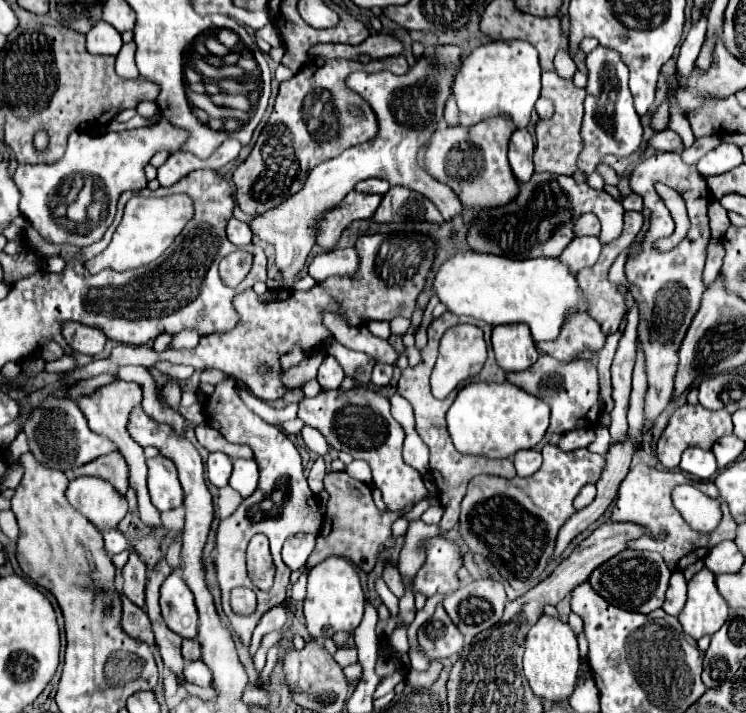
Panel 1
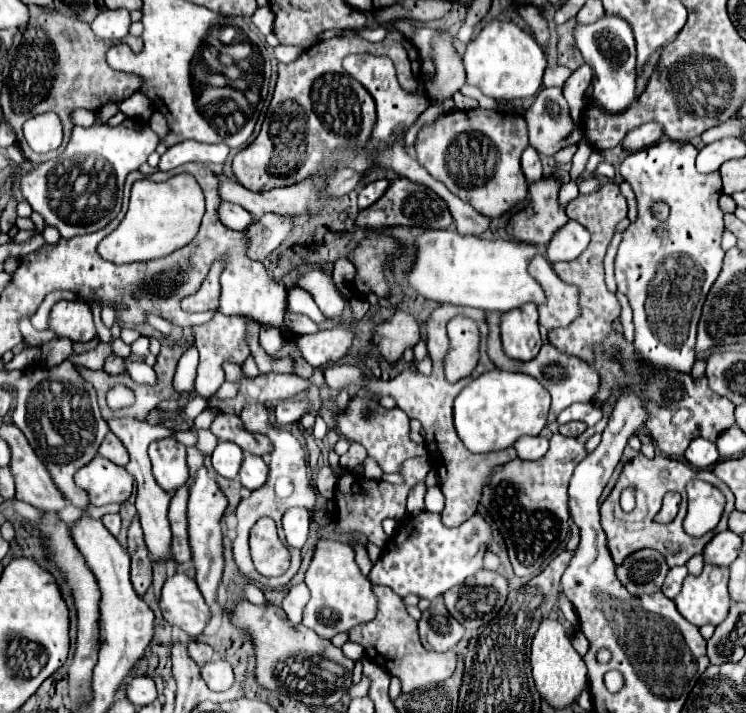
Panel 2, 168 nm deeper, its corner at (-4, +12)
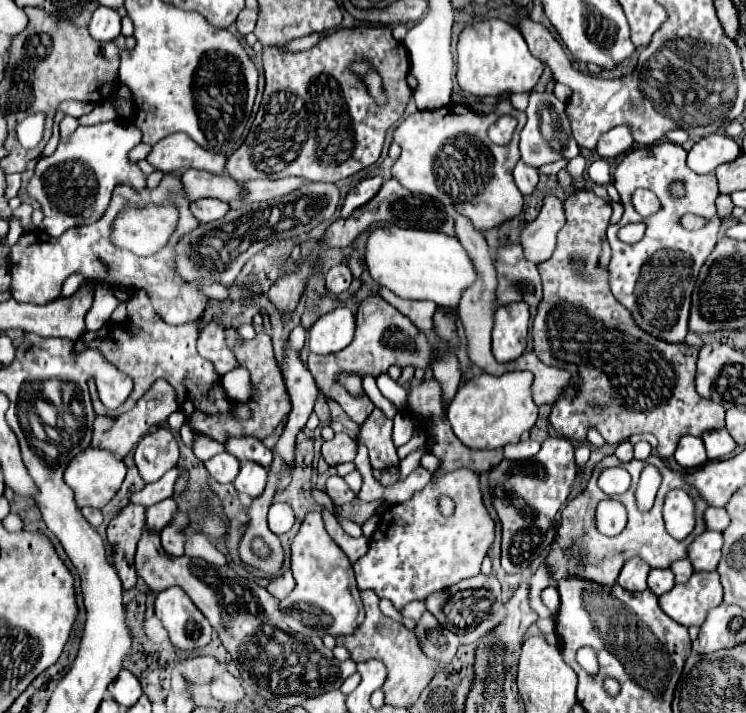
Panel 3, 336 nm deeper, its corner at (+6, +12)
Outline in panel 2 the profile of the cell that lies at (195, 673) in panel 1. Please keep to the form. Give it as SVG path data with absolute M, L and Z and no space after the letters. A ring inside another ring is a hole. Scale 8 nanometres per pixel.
M216 660L216 662L210 662L210 664L204 664L200 668L202 672L202 678L206 680L206 684L216 690L216 692L222 692L222 690L228 690L232 688L234 684L234 672L232 672L232 666L226 662L226 660Z

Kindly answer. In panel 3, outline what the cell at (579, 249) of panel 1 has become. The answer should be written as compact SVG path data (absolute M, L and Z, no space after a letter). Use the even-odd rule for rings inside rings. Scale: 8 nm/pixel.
M552 192L546 194L544 206L542 206L538 218L532 224L528 224L522 232L524 256L530 262L540 264L554 254L558 232L564 226L564 220L566 220L564 202Z

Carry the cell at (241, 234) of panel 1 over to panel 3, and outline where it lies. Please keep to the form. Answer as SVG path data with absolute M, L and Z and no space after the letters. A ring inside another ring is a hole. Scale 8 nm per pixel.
M204 198L204 200L192 202L190 210L200 222L214 222L214 220L220 220L230 210L230 206L216 198Z

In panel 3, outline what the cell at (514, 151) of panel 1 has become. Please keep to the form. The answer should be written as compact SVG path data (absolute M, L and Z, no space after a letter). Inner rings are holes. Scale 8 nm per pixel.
M520 160L514 168L514 180L516 180L516 186L522 194L530 194L538 184L538 170L532 168L532 166L526 166Z

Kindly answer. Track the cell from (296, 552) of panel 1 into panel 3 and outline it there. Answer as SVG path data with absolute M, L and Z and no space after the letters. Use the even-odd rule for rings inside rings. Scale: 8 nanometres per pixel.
M274 502L270 506L270 512L268 512L268 526L270 530L276 534L276 536L282 536L282 534L288 534L290 528L294 526L296 518L294 518L294 510L290 504L282 504L282 502Z

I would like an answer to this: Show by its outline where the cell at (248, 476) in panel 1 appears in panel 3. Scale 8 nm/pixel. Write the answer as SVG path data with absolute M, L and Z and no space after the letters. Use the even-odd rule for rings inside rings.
M242 462L240 474L234 480L234 488L248 496L258 496L266 486L266 476L268 476L268 472L260 464Z

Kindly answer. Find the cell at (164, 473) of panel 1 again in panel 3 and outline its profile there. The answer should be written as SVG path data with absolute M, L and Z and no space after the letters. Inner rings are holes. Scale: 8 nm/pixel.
M156 428L136 446L136 468L146 482L160 480L178 462L178 442L168 428Z

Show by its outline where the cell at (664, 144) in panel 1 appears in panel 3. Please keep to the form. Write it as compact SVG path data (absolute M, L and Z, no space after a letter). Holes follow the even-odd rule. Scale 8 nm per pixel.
M620 126L620 128L612 128L612 130L608 130L608 132L598 140L596 152L600 154L600 158L608 160L608 158L616 158L616 156L620 156L622 152L630 150L632 146L634 146L634 140L632 140L632 128L628 128L628 126Z

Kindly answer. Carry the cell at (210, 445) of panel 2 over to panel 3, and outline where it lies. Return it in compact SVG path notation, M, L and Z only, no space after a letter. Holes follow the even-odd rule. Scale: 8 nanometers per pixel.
M176 464L170 472L166 472L158 482L146 484L140 492L130 494L129 503L142 504L142 506L152 506L154 502L160 502L164 498L170 498L174 492L174 482L176 476L180 474L180 464Z

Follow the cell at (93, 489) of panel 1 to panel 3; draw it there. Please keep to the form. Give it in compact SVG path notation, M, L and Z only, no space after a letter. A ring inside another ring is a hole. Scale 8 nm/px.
M86 448L80 456L70 460L70 464L64 472L64 482L74 490L76 504L80 508L84 508L84 506L104 508L112 500L112 496L120 490L124 476L126 476L126 466L112 452L98 450L98 448Z

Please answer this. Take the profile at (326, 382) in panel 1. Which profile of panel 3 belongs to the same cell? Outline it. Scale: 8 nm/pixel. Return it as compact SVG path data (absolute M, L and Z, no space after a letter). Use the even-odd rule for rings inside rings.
M346 306L320 316L308 332L312 354L332 354L344 350L354 338L354 314Z

